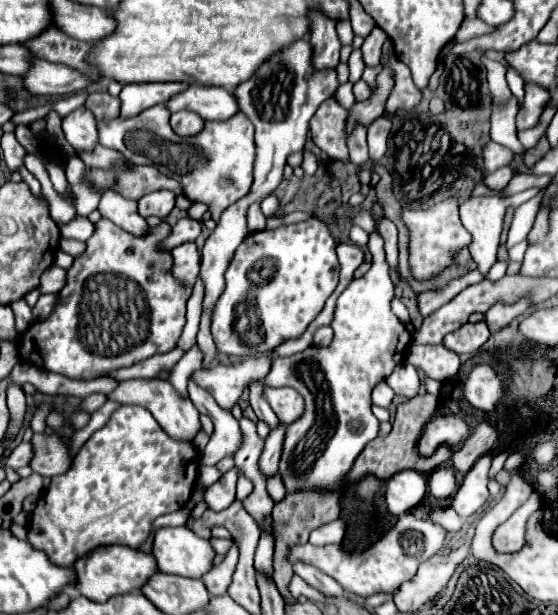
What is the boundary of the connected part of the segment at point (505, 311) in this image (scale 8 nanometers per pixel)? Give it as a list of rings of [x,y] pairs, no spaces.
[[[520,299],[514,305],[494,305],[492,309],[488,309],[488,313],[484,315],[484,321],[490,329],[490,333],[498,333],[500,329],[504,329],[516,315],[526,313],[526,309],[530,307],[528,299]]]

